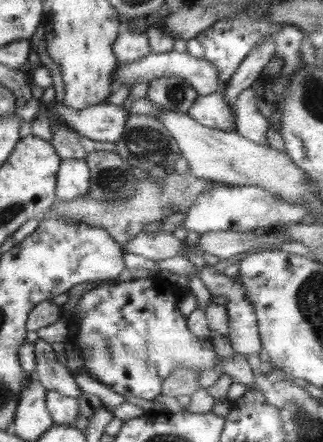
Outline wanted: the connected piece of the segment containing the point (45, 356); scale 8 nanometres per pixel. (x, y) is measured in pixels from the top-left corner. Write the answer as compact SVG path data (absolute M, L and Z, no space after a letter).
M42 339L35 342L35 378L48 391L61 392L63 396L79 399L83 391L74 379L74 372L59 363L50 345Z

